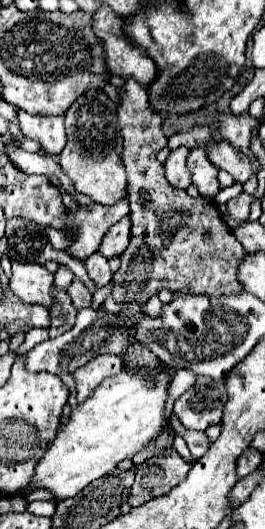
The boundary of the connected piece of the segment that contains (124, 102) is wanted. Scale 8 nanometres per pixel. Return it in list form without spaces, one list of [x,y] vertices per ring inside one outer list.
[[[132,76],[122,78],[122,86],[118,88],[118,118],[124,136],[124,164],[128,174],[128,196],[130,196],[130,218],[132,218],[132,238],[124,254],[120,256],[120,270],[112,276],[114,290],[112,296],[116,302],[124,304],[124,318],[142,316],[142,304],[156,294],[160,288],[168,288],[172,292],[182,294],[214,294],[214,296],[230,296],[244,290],[238,280],[238,266],[246,260],[248,252],[242,248],[234,232],[224,224],[216,204],[210,198],[198,196],[190,198],[186,190],[172,186],[164,176],[164,166],[156,160],[156,154],[166,146],[166,136],[160,130],[160,116],[154,114],[148,106],[148,94],[140,82]]]

